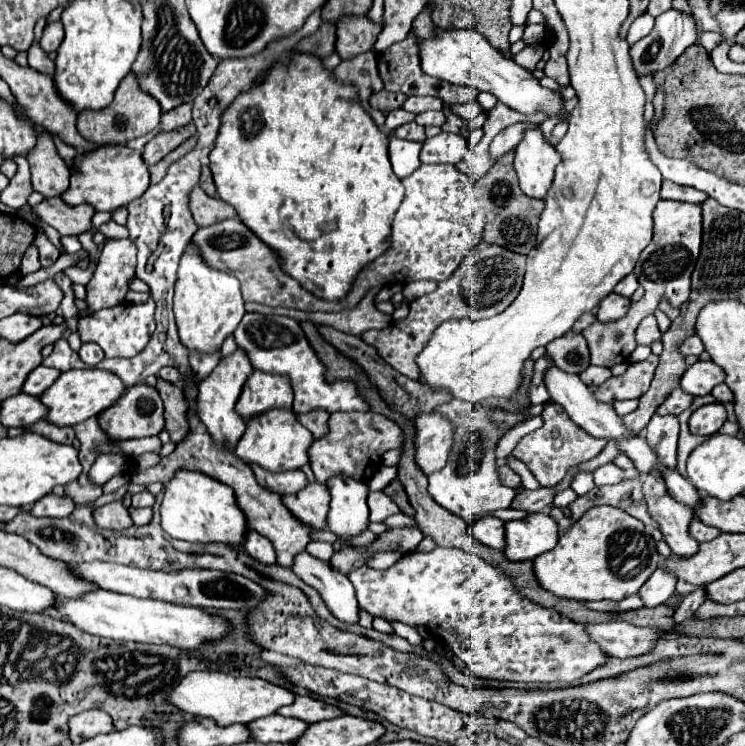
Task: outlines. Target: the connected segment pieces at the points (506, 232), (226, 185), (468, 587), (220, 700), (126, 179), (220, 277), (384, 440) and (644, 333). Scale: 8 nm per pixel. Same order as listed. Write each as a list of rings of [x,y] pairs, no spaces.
[[[513,152],[497,160],[493,168],[475,184],[475,188],[481,194],[483,208],[487,212],[483,240],[489,244],[501,244],[503,248],[509,248],[511,252],[529,254],[529,250],[535,246],[537,220],[539,220],[539,214],[543,212],[543,200],[529,198],[521,192],[517,174],[513,170]]]
[[[289,50],[283,52],[269,68],[263,70],[263,80],[261,82],[253,82],[245,92],[241,92],[241,96],[237,96],[237,100],[233,100],[233,106],[229,106],[223,114],[221,114],[221,128],[215,140],[215,148],[209,154],[211,160],[211,172],[213,172],[213,180],[217,186],[217,194],[221,200],[225,200],[227,204],[231,204],[237,210],[239,220],[249,226],[265,244],[269,244],[281,258],[281,268],[293,276],[295,280],[301,282],[303,288],[311,290],[313,294],[325,298],[325,300],[339,300],[343,298],[349,288],[351,282],[355,280],[355,276],[359,274],[359,270],[373,262],[381,252],[385,252],[385,240],[391,232],[391,220],[403,200],[403,184],[401,180],[395,176],[391,164],[389,164],[389,136],[385,132],[379,130],[379,126],[373,122],[373,118],[361,108],[359,96],[357,96],[357,86],[355,84],[347,84],[335,78],[333,70],[323,66],[323,60],[317,60],[315,56],[297,52],[297,50]]]
[[[437,546],[429,554],[403,554],[403,558],[387,570],[375,570],[371,566],[355,568],[349,572],[349,580],[355,586],[357,602],[363,610],[371,616],[401,620],[409,626],[427,626],[435,638],[453,648],[455,656],[465,662],[471,676],[515,682],[573,682],[603,664],[607,656],[593,640],[589,640],[581,624],[575,624],[553,608],[533,604],[515,590],[513,582],[501,570],[493,568],[479,556],[457,548]]]
[[[191,672],[169,694],[169,702],[173,702],[179,710],[193,716],[213,718],[221,726],[231,726],[237,722],[249,724],[257,718],[275,714],[281,706],[293,704],[293,700],[295,694],[283,686],[275,686],[261,678],[231,676],[223,672]]]
[[[101,146],[93,152],[77,154],[71,170],[71,186],[61,194],[61,200],[69,206],[91,204],[97,212],[111,212],[119,206],[127,206],[131,200],[139,198],[149,186],[149,170],[137,150],[127,146]]]
[[[189,242],[189,248],[185,248],[185,252],[181,254],[181,264],[177,270],[173,312],[177,318],[181,342],[189,350],[213,352],[223,344],[233,328],[237,328],[245,314],[239,280],[235,276],[229,276],[227,272],[217,272],[215,268],[209,268],[209,264],[201,260],[197,244]]]
[[[333,412],[329,418],[329,432],[321,438],[315,438],[313,444],[309,446],[311,470],[317,478],[317,482],[321,482],[321,484],[339,472],[343,472],[345,476],[351,476],[355,480],[365,480],[377,472],[377,468],[381,466],[381,456],[391,448],[401,448],[403,442],[405,442],[405,432],[387,416],[379,416],[377,412]]]
[[[649,314],[647,318],[641,320],[641,324],[637,326],[635,338],[637,338],[637,344],[647,344],[647,346],[655,340],[661,340],[661,332],[657,328],[657,320],[653,314]]]

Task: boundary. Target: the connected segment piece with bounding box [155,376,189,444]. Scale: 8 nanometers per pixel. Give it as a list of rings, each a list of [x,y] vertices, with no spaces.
[[[157,376],[157,392],[165,404],[165,430],[171,436],[171,442],[181,442],[187,432],[189,432],[189,424],[187,424],[187,402],[183,396],[183,390],[177,388],[175,384],[169,384],[167,380],[161,380]]]

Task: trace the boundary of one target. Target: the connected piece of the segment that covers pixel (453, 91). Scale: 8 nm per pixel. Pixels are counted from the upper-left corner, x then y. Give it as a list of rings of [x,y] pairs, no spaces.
[[[431,4],[425,6],[425,10],[413,22],[411,34],[405,40],[393,44],[385,52],[379,52],[379,56],[377,56],[379,76],[381,76],[383,84],[385,84],[385,90],[389,90],[389,92],[403,92],[407,96],[417,96],[415,92],[427,92],[427,94],[419,94],[419,96],[437,96],[445,104],[475,102],[475,98],[477,98],[477,90],[475,88],[455,86],[455,84],[449,84],[445,80],[437,80],[437,78],[425,76],[425,72],[421,72],[421,62],[419,62],[419,36],[435,36],[435,30],[437,30],[437,26],[431,20],[431,12],[433,12],[433,6]]]

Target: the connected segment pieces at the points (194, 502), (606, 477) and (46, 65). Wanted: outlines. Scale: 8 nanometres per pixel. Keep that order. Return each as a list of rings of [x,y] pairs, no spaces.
[[[181,468],[163,484],[163,490],[161,526],[169,536],[187,542],[223,542],[229,546],[243,544],[247,522],[243,512],[237,508],[233,490],[227,484],[207,478],[203,472],[187,472]]]
[[[605,464],[601,468],[597,468],[593,472],[593,478],[595,478],[595,484],[597,486],[605,486],[605,484],[617,484],[621,480],[625,480],[625,470],[615,466],[615,464]]]
[[[33,44],[29,48],[29,66],[35,68],[37,72],[43,72],[49,76],[53,76],[53,72],[55,72],[55,62],[41,50],[39,44]]]

